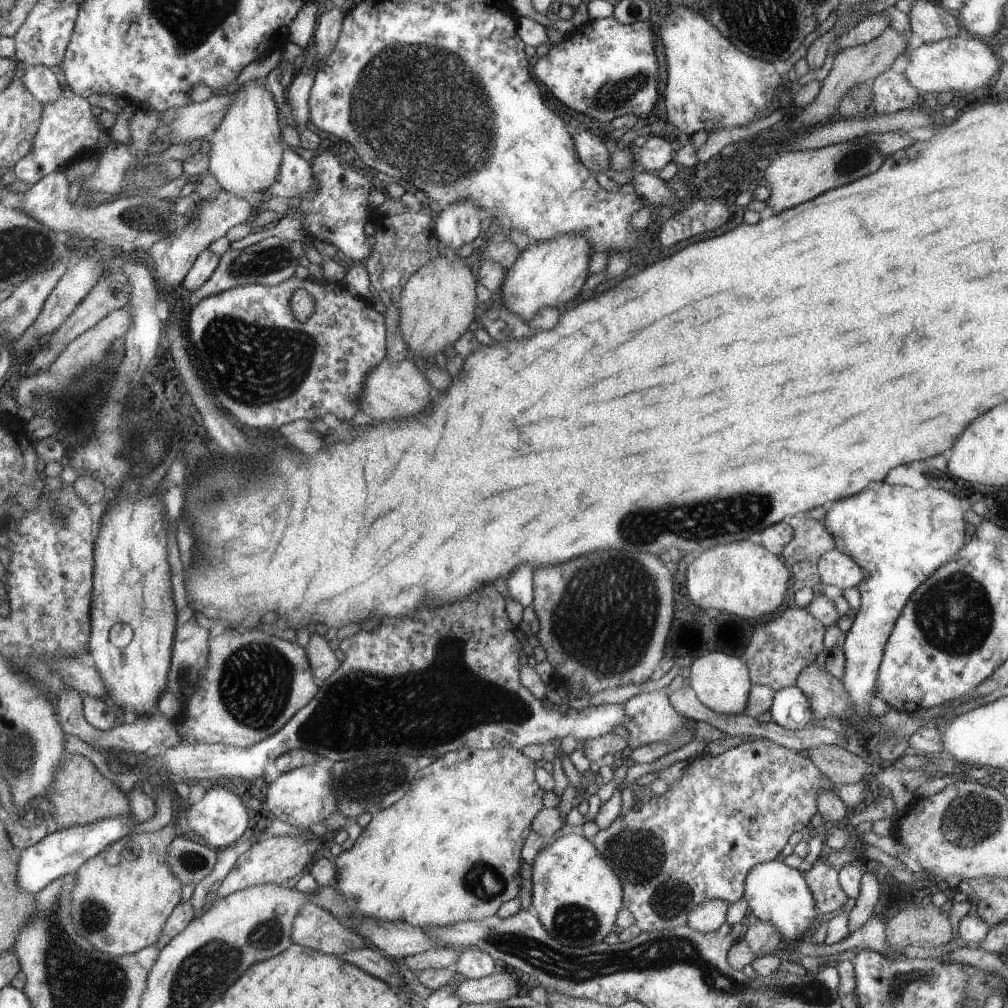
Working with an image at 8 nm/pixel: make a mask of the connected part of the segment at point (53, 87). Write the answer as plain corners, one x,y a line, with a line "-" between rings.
37,65
36,67
26,67
24,77
21,78
25,88
33,94
36,100
43,106
47,103
54,103
64,94
54,72
47,67

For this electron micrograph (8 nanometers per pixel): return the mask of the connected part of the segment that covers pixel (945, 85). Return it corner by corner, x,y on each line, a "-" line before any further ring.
967,32
932,44
922,42
921,46
908,47
902,55
906,58
904,74
921,96
944,93
955,98
978,91
986,84
996,83
1001,64
982,39
972,37

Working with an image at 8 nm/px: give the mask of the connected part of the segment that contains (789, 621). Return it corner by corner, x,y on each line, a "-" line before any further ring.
799,607
776,613
770,622
760,624
752,633
742,660
748,664
754,685
763,685
775,692
795,686
796,678
816,661
818,654
827,652
823,644
825,625

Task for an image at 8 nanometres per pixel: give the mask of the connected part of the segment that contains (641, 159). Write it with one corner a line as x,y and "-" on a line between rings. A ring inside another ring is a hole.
648,138
640,147
634,147
631,151
636,165
648,173
657,174
667,164
672,163
674,150
664,138

